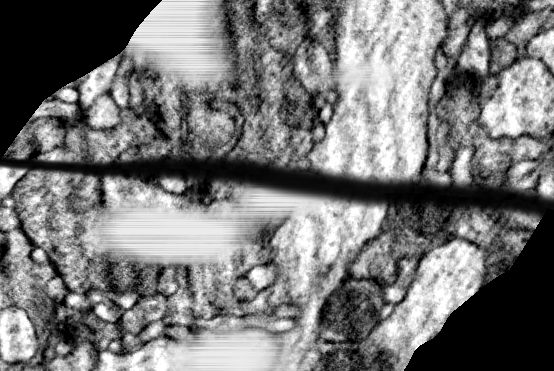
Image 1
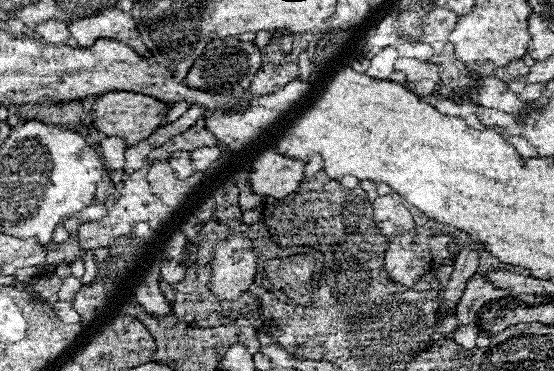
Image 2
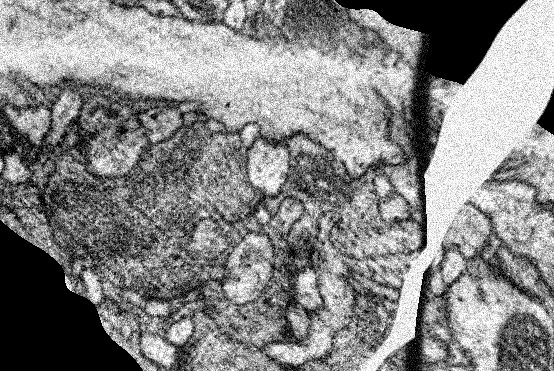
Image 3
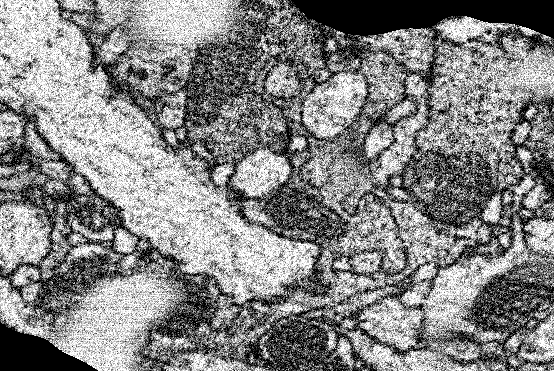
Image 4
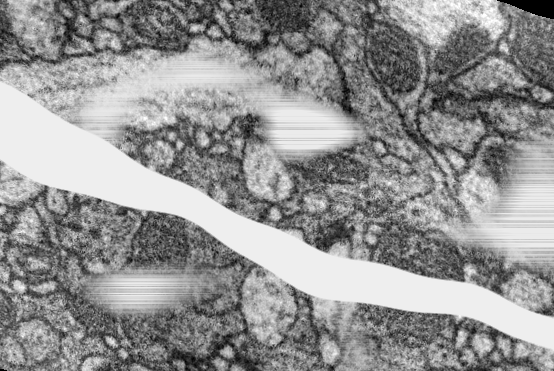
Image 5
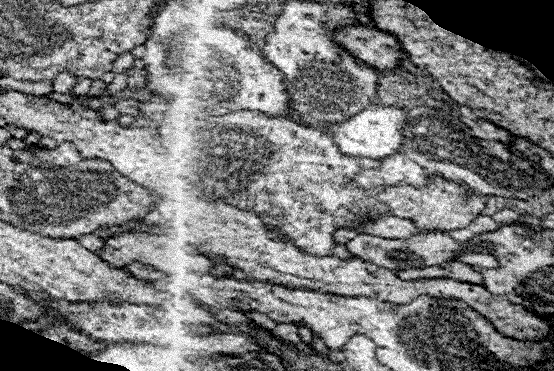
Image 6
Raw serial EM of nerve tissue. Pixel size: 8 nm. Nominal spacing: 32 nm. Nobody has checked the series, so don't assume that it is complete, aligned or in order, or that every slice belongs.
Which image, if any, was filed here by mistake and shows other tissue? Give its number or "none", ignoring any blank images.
6

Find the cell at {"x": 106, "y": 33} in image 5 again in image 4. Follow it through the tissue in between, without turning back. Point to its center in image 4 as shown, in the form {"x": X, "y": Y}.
{"x": 56, "y": 169}

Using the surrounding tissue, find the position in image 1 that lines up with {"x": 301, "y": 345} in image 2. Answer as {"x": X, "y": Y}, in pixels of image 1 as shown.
{"x": 157, "y": 77}

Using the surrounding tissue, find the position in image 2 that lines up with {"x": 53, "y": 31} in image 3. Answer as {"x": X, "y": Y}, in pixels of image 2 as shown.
{"x": 508, "y": 191}

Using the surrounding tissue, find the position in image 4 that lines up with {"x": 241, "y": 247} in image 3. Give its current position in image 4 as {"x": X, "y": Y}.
{"x": 311, "y": 107}

